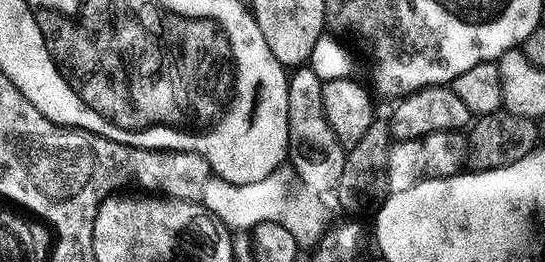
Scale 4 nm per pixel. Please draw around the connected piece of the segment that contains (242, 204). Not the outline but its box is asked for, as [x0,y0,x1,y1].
[200,169,331,245]

